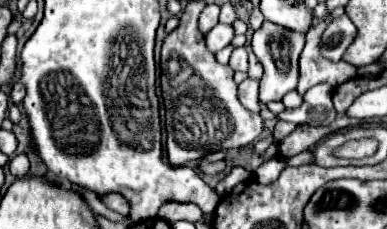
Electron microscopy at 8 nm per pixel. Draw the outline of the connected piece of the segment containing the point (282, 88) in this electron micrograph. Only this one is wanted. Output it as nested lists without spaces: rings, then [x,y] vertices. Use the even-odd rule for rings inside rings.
[[[264,21],[262,27],[252,37],[252,51],[264,65],[264,75],[260,79],[260,103],[280,101],[288,91],[298,85],[298,57],[304,45],[304,33],[286,29],[282,25]]]

